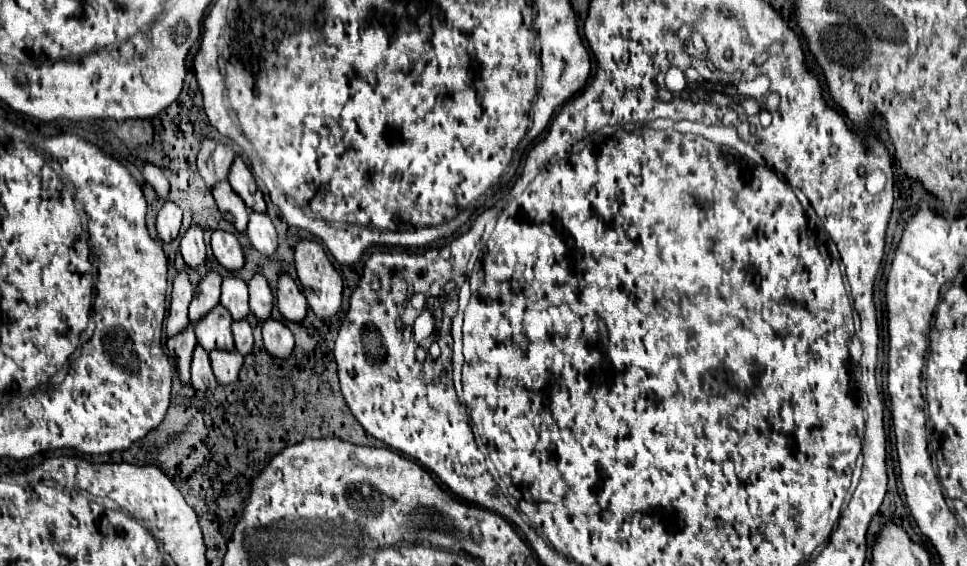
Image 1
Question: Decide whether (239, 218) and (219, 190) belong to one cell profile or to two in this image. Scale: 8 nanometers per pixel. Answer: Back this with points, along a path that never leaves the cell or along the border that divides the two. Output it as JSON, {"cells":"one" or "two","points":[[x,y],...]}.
{"cells":"one","points":[[231,203]]}

